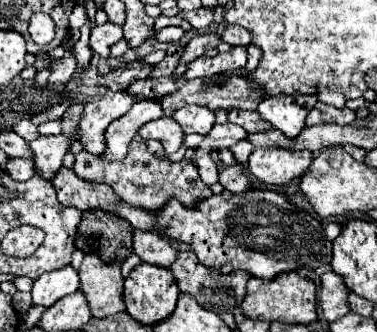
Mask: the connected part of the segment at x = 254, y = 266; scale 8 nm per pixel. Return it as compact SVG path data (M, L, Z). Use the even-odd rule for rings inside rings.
M61 169L51 181L57 189L61 205L77 207L81 211L103 209L125 221L139 231L159 233L167 239L189 243L199 263L213 267L221 273L247 271L251 277L271 281L283 271L297 271L299 267L319 267L331 261L331 241L327 241L321 221L311 213L297 211L285 195L275 191L249 189L241 195L223 191L197 203L195 207L183 207L177 199L169 199L159 211L147 211L131 207L111 187L97 183L83 183L71 169Z

